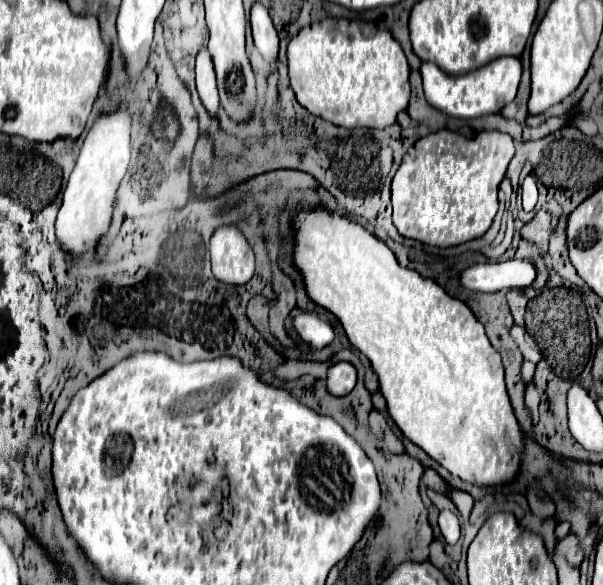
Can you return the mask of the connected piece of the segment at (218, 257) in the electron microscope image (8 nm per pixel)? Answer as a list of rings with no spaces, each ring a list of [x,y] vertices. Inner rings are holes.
[[[222,225],[210,237],[212,273],[218,281],[242,285],[254,275],[254,251],[236,225]]]

